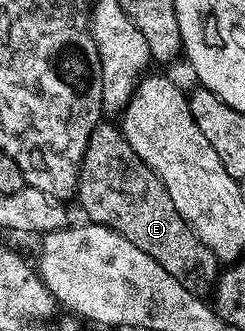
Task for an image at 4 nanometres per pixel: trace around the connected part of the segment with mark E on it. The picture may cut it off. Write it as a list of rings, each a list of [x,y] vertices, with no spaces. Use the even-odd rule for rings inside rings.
[[[101,121],[95,126],[81,161],[77,200],[87,214],[84,216],[92,223],[113,229],[125,241],[133,241],[141,253],[149,253],[165,273],[173,273],[190,291],[210,292],[221,271],[219,260],[197,238],[181,213],[177,213],[155,170],[133,153],[122,130],[107,122],[111,121]]]

